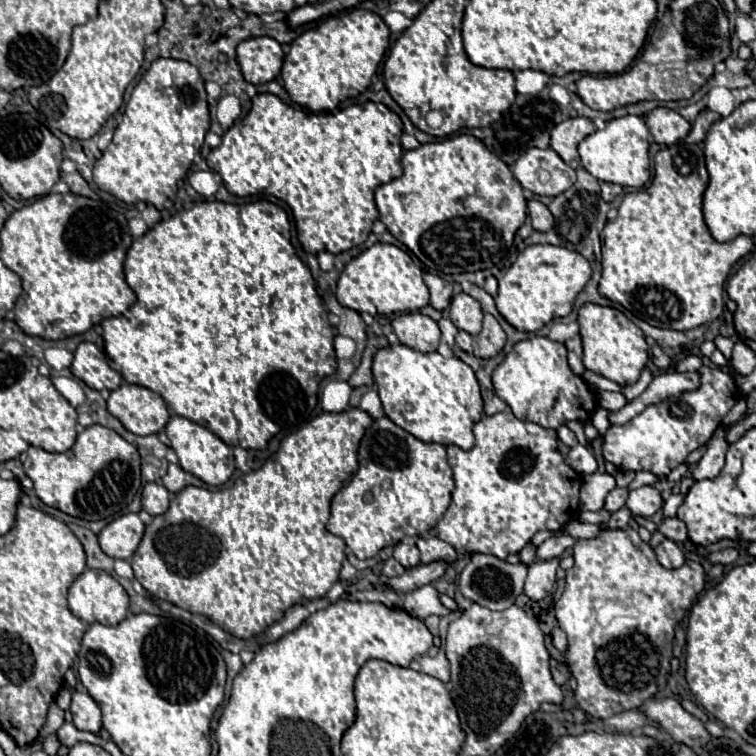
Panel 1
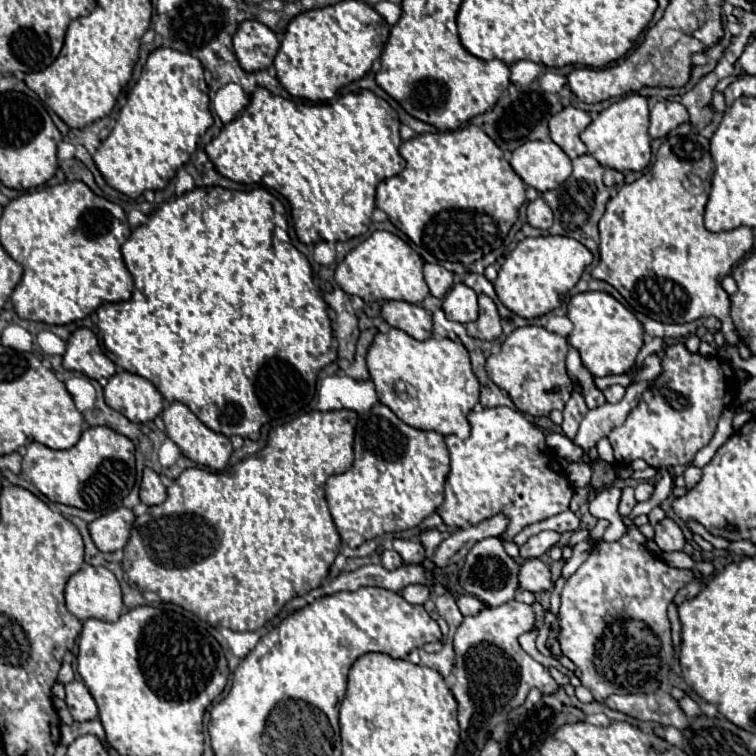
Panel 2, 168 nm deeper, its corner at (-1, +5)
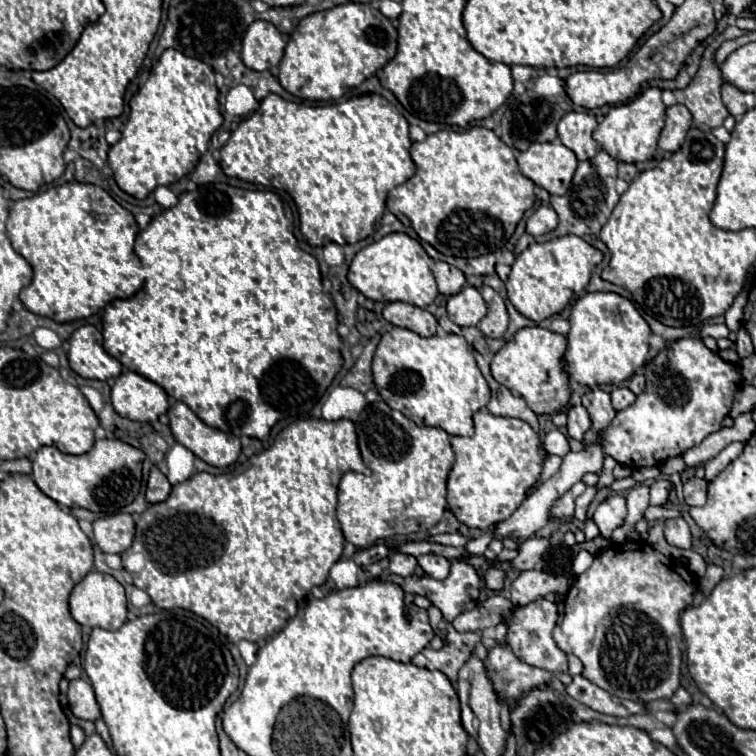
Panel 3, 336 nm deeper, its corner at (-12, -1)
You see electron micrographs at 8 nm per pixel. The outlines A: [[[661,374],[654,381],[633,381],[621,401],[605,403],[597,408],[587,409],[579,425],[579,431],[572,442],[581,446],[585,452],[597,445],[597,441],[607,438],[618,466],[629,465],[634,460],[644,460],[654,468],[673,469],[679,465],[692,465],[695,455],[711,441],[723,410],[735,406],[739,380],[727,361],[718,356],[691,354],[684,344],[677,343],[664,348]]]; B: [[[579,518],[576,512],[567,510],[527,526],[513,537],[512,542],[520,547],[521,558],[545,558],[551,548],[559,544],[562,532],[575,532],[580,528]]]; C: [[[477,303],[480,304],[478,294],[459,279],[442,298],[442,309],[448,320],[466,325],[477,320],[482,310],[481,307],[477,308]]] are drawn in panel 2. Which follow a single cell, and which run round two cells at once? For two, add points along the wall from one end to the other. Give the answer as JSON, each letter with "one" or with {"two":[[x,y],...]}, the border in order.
{"A":{"two":[[654,381],[640,396],[637,404],[628,413],[621,425],[615,427],[607,437]]},"B":{"two":[[560,533],[553,530],[542,530],[529,537],[519,546]]},"C":"one"}

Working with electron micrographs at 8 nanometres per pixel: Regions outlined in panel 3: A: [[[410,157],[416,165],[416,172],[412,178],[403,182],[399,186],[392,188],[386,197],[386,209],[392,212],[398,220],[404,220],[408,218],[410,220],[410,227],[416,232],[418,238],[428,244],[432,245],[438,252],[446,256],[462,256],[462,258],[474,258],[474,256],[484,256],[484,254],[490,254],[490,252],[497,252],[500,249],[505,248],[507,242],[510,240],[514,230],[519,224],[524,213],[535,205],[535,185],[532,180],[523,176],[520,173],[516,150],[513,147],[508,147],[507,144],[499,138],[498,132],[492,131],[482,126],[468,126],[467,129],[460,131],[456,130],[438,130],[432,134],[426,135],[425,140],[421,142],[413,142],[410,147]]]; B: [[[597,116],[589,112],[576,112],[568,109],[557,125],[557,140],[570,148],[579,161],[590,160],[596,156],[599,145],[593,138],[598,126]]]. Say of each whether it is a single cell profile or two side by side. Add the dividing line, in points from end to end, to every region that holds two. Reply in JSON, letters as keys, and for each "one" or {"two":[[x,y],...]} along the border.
{"A":"one","B":"one"}

